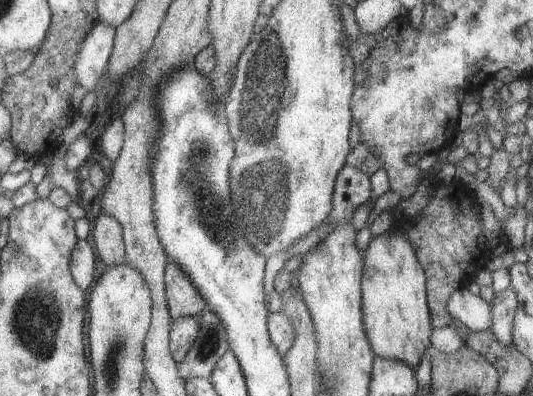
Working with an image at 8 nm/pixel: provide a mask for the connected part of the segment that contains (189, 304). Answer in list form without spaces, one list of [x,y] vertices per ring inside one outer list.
[[[168,263],[165,269],[165,286],[171,319],[201,315],[208,309],[199,289],[191,285],[189,277],[181,271],[177,263]]]

